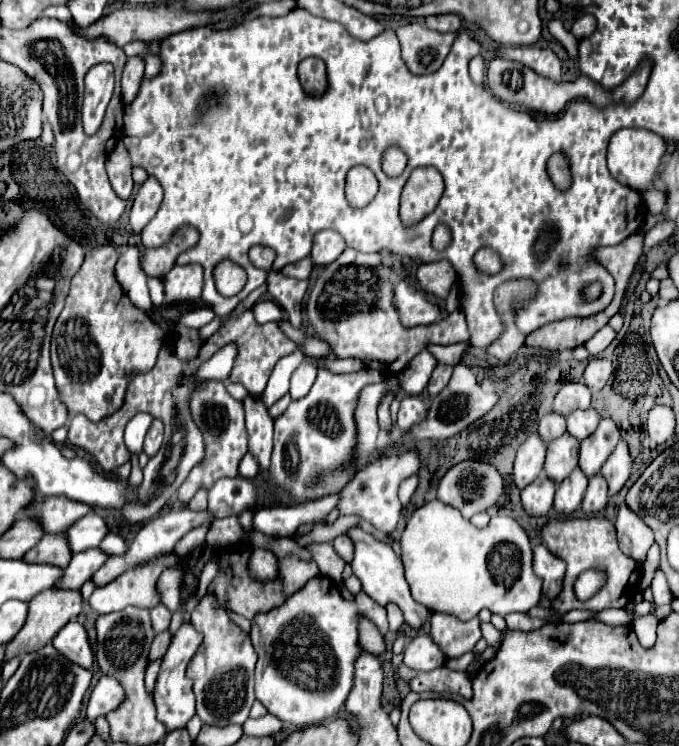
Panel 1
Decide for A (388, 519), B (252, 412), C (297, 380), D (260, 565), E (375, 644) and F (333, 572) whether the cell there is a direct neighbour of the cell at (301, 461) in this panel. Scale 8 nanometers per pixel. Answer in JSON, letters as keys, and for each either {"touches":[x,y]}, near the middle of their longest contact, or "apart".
{"A":{"touches":[344,486]},"B":{"touches":[272,446]},"C":{"touches":[310,388]},"D":"apart","E":"apart","F":"apart"}

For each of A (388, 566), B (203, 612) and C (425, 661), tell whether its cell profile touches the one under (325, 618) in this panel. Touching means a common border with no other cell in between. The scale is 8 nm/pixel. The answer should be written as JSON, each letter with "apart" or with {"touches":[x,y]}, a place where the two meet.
{"A":{"touches":[371,598]},"B":{"touches":[255,665]},"C":"apart"}

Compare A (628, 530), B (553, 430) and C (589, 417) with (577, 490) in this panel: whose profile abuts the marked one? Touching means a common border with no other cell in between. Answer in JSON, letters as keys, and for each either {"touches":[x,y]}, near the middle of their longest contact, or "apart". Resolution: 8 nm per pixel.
{"A":"apart","B":"apart","C":"apart"}

